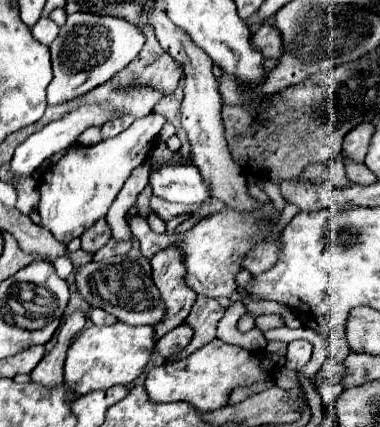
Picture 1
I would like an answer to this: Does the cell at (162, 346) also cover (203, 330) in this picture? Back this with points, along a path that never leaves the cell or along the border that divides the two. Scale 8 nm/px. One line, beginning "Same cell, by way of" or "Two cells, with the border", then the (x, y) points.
Two cells, with the border (166, 359), (171, 358), (175, 353), (181, 352), (192, 341), (192, 338), (194, 337), (193, 328), (188, 323), (185, 323)

